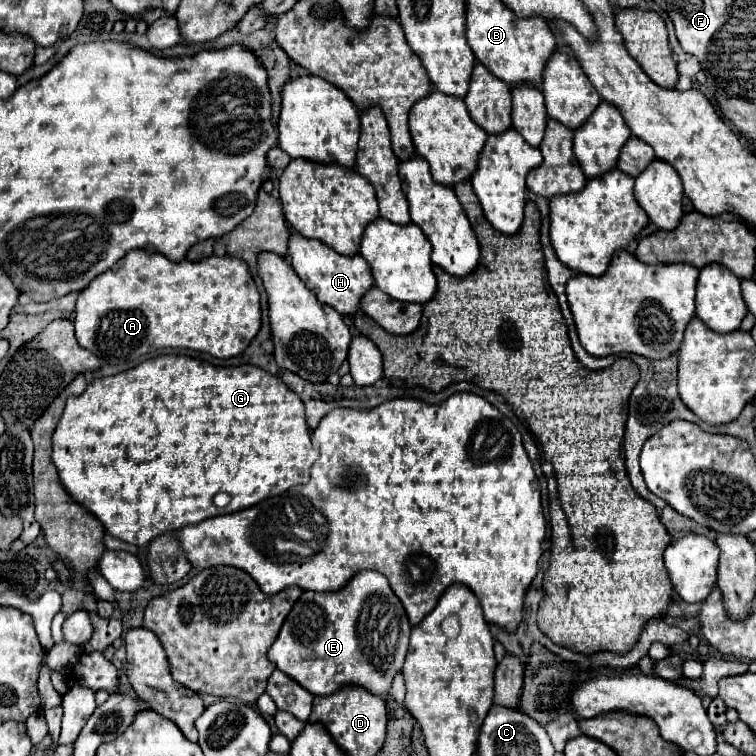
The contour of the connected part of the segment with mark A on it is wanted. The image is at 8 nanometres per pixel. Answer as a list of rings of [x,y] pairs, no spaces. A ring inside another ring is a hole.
[[[130,250],[116,266],[96,276],[76,302],[78,344],[108,364],[124,364],[148,354],[152,348],[190,348],[216,358],[238,356],[262,328],[260,294],[248,264],[236,256],[210,256],[200,262],[170,262],[160,254]]]

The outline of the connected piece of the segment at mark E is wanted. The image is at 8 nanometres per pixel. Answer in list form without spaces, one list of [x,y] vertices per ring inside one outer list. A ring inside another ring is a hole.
[[[360,572],[346,588],[336,592],[304,592],[300,600],[294,604],[292,612],[288,614],[282,630],[268,650],[270,662],[276,664],[286,676],[298,682],[314,696],[328,696],[340,690],[342,686],[362,686],[376,696],[386,696],[394,676],[402,670],[406,652],[408,652],[408,638],[410,638],[410,622],[404,612],[402,602],[392,592],[388,580],[380,572]]]

